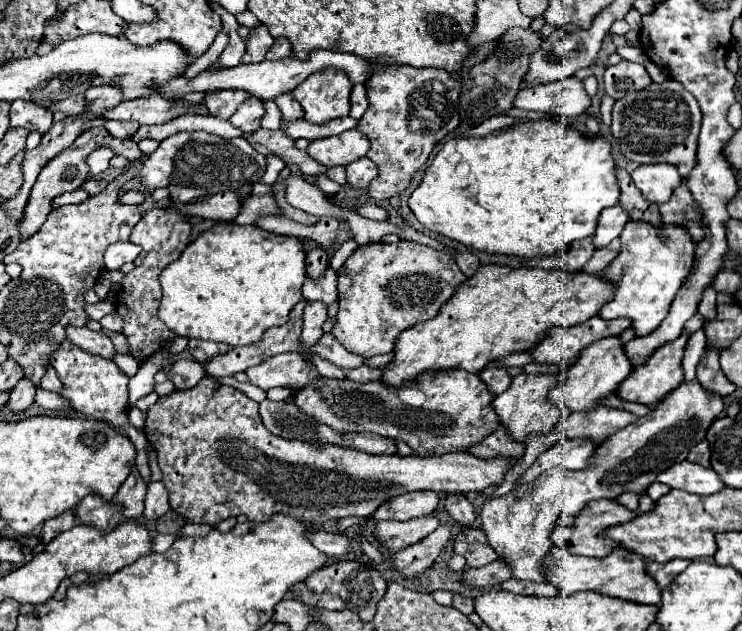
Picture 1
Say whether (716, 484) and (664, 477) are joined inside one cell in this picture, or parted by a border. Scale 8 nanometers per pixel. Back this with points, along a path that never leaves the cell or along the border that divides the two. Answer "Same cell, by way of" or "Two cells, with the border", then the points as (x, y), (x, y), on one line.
Same cell, by way of (689, 471)

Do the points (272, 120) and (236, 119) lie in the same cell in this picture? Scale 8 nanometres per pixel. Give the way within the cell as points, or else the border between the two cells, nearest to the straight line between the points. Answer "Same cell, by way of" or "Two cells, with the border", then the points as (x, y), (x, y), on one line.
Two cells, with the border (262, 129), (261, 120), (263, 119), (263, 116), (266, 114), (264, 101)

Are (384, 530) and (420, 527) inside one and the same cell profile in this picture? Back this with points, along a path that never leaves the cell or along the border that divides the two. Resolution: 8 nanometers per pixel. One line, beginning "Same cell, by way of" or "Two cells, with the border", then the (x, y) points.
Same cell, by way of (402, 529)

